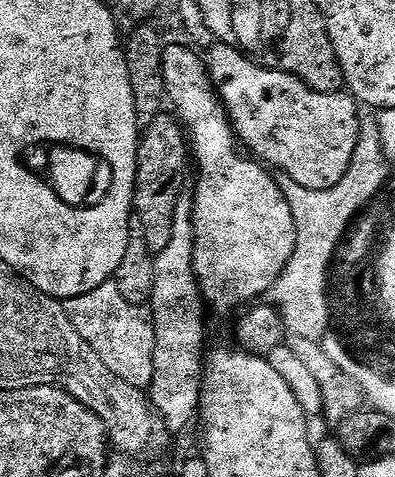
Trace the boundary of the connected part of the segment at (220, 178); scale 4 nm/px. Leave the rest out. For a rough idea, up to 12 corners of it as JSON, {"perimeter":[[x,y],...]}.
{"perimeter":[[194,48],[167,101],[199,168],[193,267],[206,308],[270,294],[293,255],[278,180],[242,157]]}

